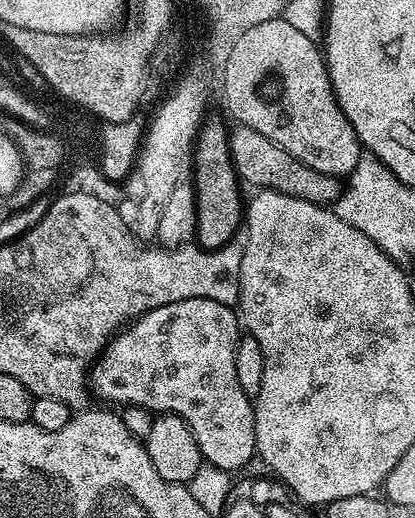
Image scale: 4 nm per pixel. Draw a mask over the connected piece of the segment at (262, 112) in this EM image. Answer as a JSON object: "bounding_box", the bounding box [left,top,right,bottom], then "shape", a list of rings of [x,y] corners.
{"bounding_box":[222,17,362,177],"shape":[[[282,17],[270,21],[262,21],[260,25],[254,25],[253,28],[246,29],[242,33],[232,48],[229,59],[222,63],[222,68],[224,68],[224,99],[228,102],[228,111],[236,118],[235,122],[237,124],[250,129],[258,129],[258,133],[262,133],[262,137],[270,137],[270,141],[274,141],[279,147],[286,149],[286,153],[298,157],[298,161],[310,165],[310,169],[318,169],[318,173],[326,173],[337,177],[347,177],[352,174],[360,160],[362,144],[359,137],[354,133],[350,121],[336,104],[336,95],[332,91],[331,81],[328,80],[328,64],[324,62],[324,56],[317,40],[306,37],[306,33],[298,33],[298,29],[294,29],[294,25],[290,25]]]}

